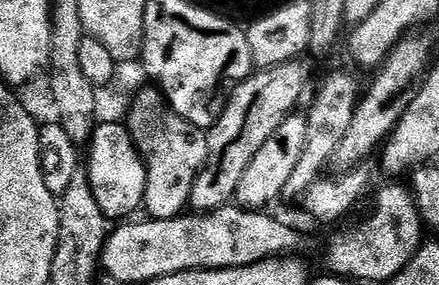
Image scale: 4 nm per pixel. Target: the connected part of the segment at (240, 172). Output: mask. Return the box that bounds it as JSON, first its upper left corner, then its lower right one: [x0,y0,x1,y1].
[190,59,312,212]

